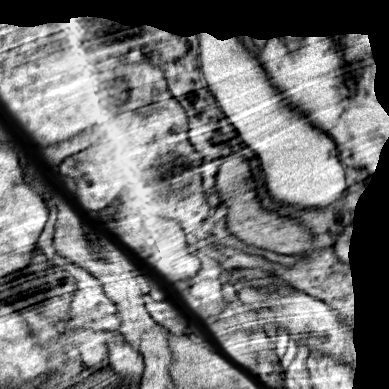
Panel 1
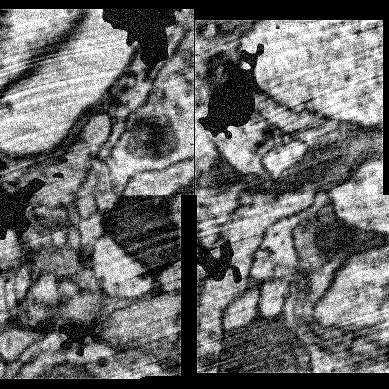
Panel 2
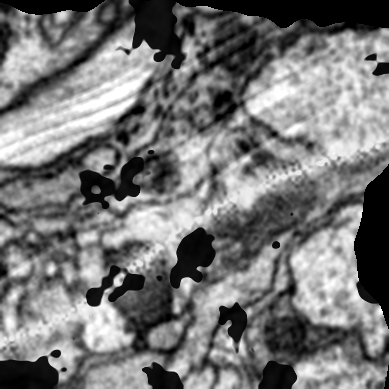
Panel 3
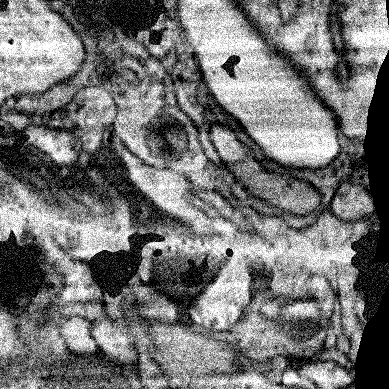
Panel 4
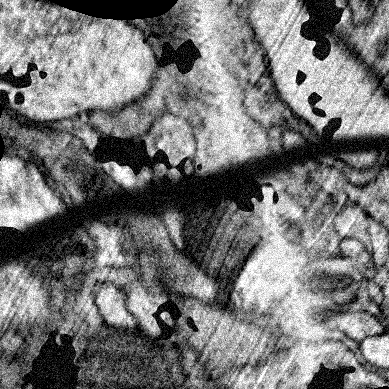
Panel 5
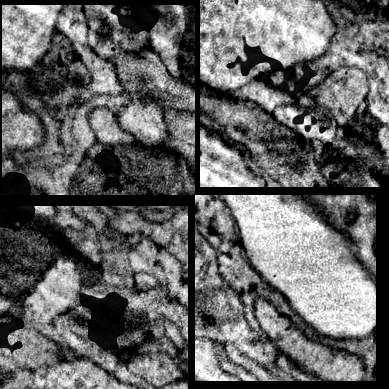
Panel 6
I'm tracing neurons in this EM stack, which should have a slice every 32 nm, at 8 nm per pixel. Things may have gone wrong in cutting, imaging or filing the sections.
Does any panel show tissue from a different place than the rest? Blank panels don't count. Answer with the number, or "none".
none

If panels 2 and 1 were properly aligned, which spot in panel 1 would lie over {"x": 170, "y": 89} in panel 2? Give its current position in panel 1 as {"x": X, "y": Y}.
{"x": 165, "y": 125}

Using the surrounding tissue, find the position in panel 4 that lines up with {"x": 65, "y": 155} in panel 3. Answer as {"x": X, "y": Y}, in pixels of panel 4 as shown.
{"x": 255, "y": 144}

